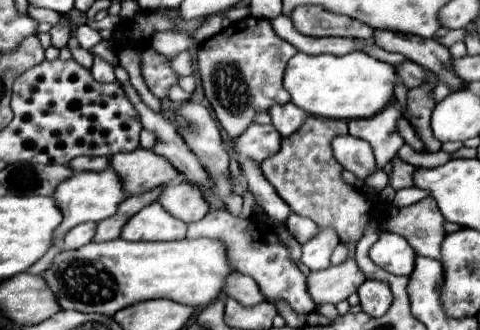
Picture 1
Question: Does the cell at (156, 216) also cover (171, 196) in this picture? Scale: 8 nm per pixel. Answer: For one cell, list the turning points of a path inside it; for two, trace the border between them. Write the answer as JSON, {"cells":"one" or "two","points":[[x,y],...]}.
{"cells":"two","points":[[157,201],[171,216],[178,218],[181,222],[188,225]]}

